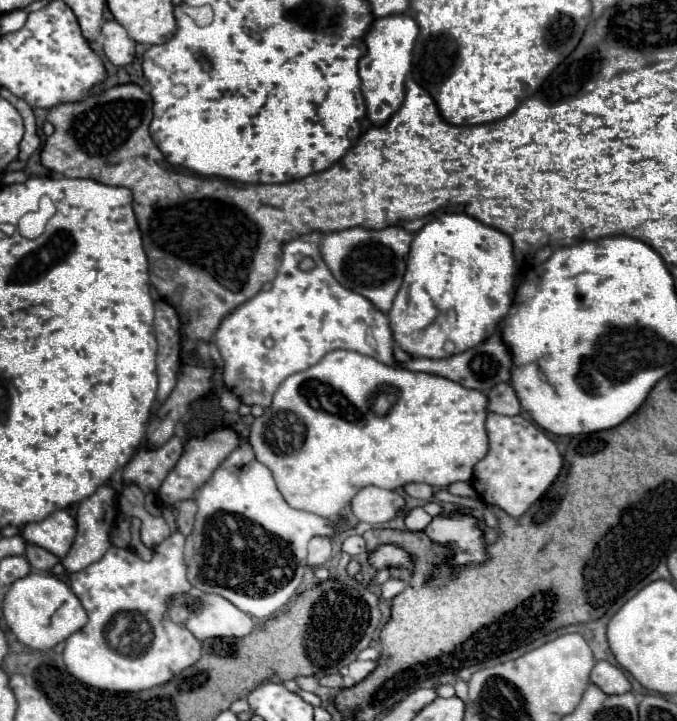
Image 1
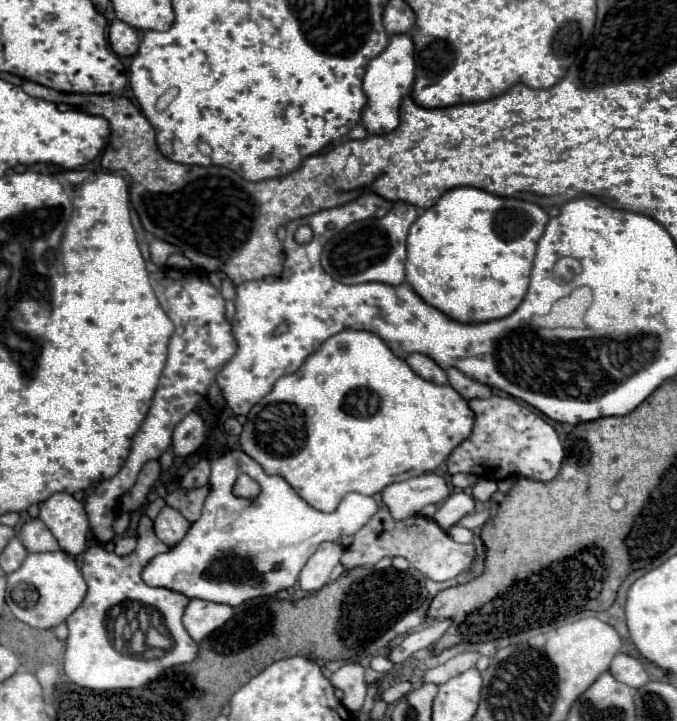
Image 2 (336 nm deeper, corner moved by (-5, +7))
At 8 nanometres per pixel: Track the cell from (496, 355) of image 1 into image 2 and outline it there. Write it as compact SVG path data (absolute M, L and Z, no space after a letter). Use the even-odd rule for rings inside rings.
M413 353L405 359L405 363L423 379L433 381L433 383L447 383L447 375L445 369L441 369L431 357L421 355L421 353Z

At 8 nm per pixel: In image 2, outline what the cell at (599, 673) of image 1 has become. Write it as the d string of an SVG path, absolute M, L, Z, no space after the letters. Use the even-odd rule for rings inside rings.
M619 653L613 659L609 671L613 673L613 677L617 677L617 681L621 681L621 683L625 683L629 687L641 687L641 685L645 685L649 681L647 671L643 669L643 665L635 657L623 655L623 653Z

